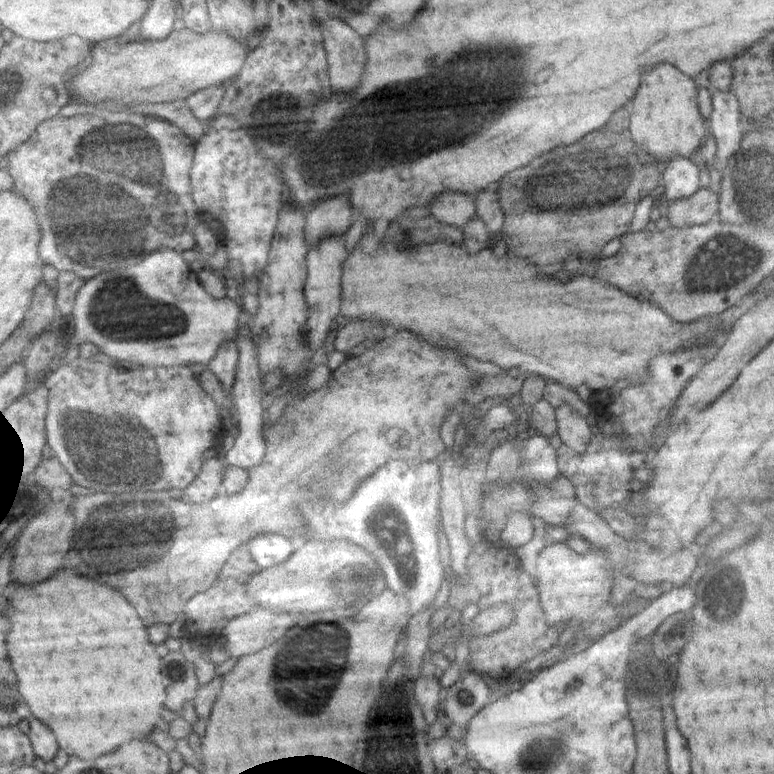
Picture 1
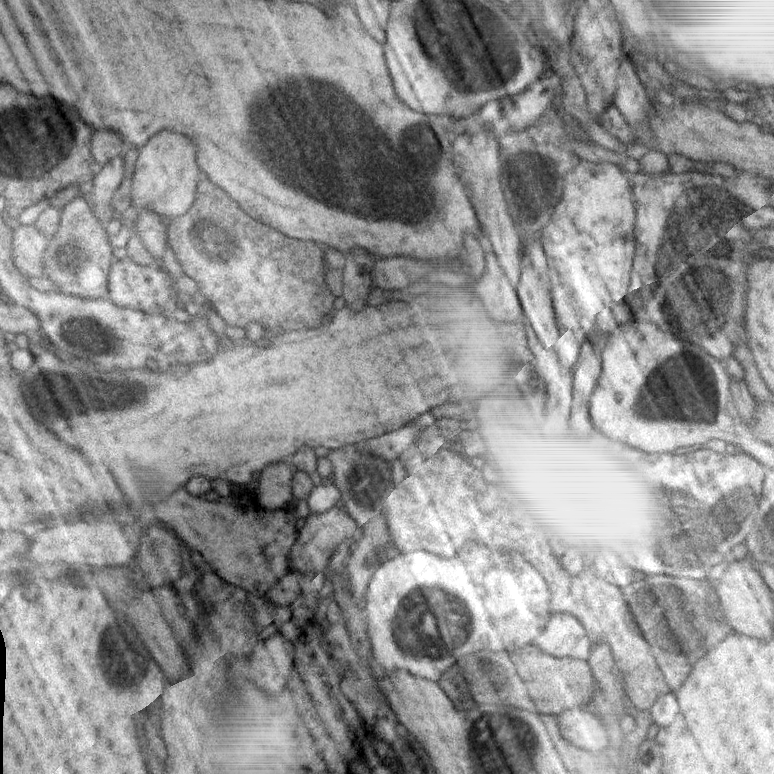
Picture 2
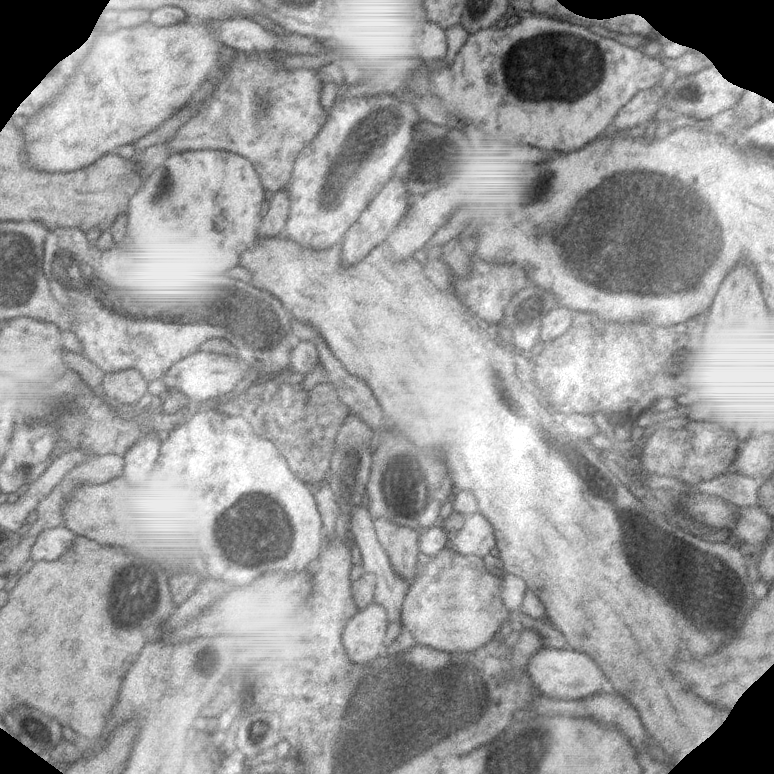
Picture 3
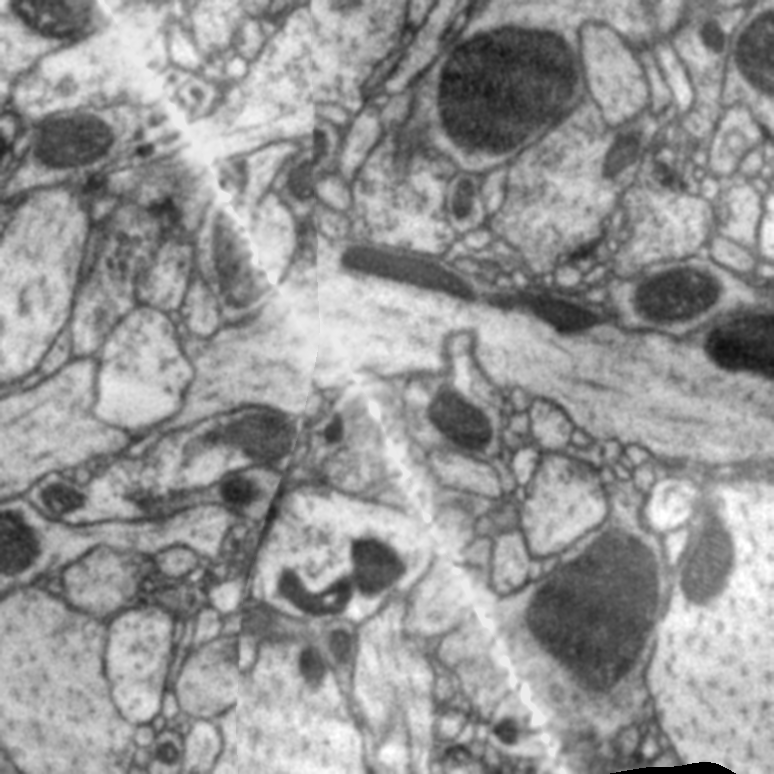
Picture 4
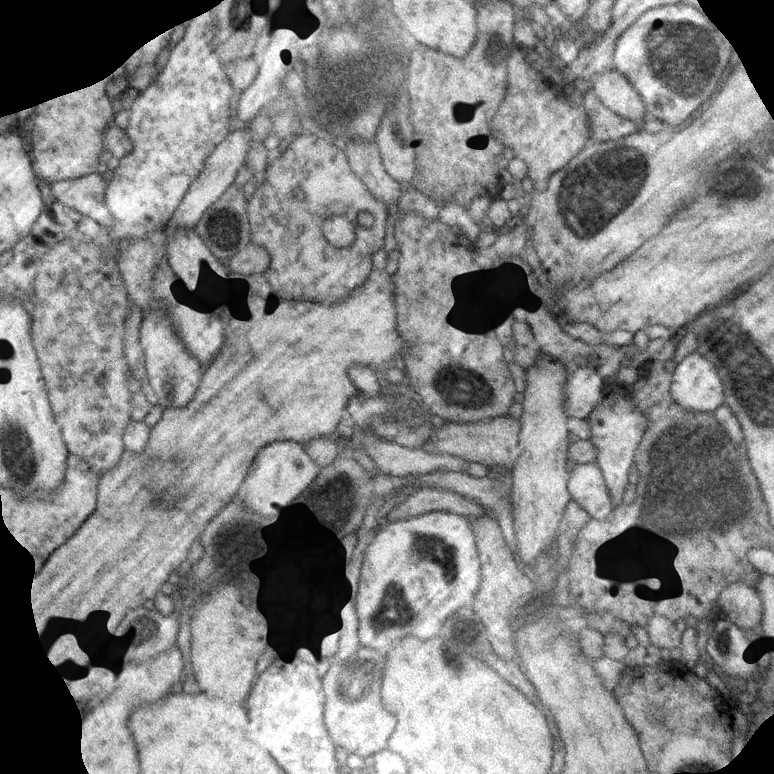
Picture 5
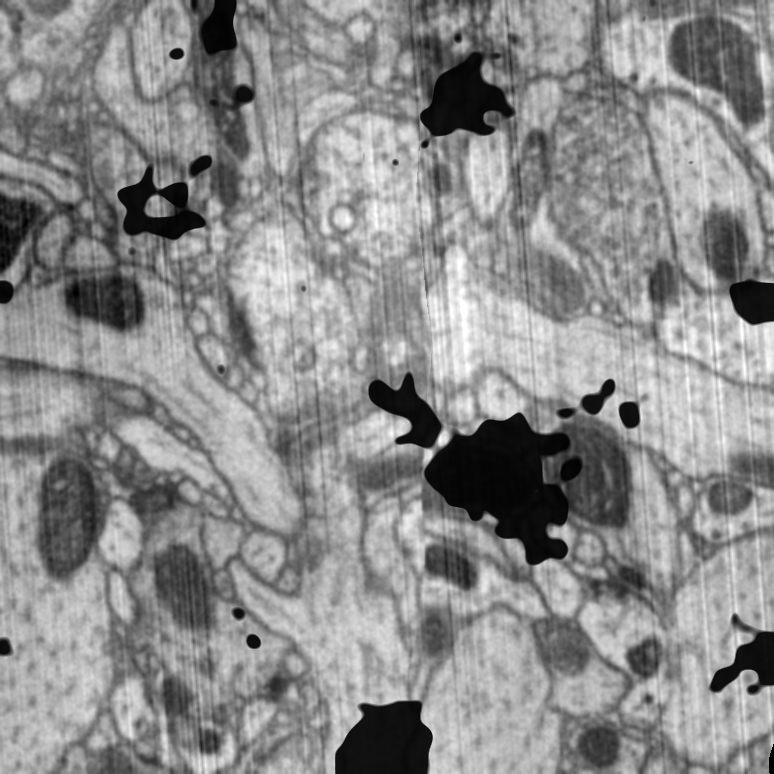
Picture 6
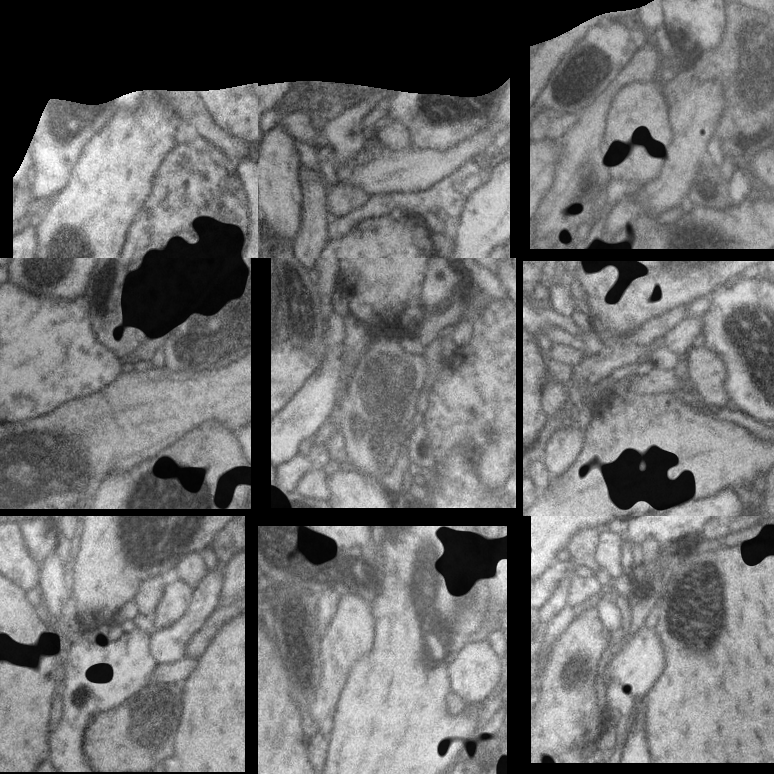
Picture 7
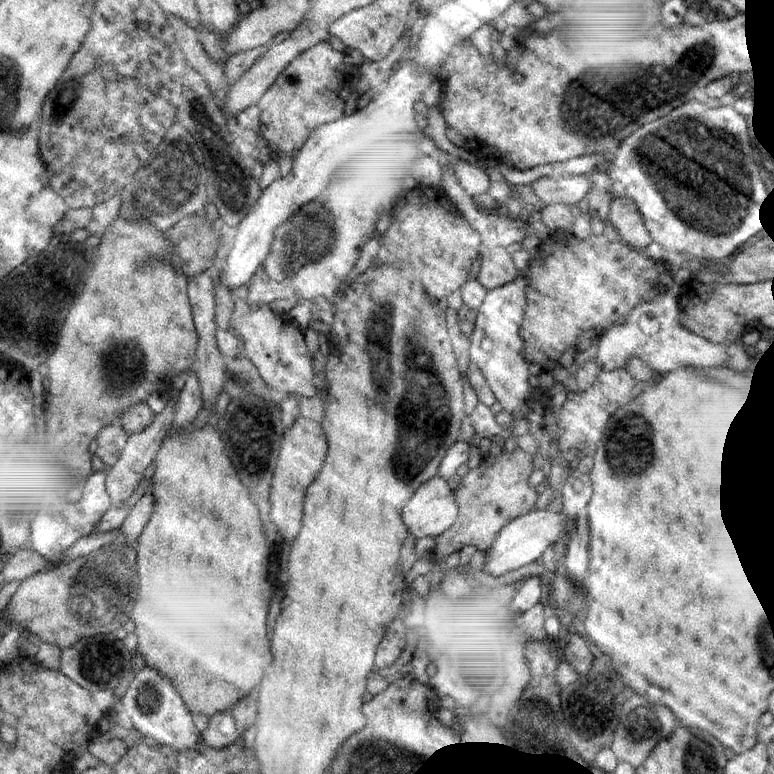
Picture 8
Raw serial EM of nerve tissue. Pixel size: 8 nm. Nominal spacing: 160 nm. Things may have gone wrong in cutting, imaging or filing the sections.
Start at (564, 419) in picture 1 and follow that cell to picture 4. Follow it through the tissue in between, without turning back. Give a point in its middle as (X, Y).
(548, 425)

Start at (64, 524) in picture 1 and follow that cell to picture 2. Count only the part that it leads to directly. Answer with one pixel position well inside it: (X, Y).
(746, 604)

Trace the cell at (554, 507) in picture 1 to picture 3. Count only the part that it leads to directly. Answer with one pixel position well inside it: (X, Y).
(402, 545)

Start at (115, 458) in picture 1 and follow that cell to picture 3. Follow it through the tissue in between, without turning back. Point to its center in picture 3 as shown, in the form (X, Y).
(128, 316)

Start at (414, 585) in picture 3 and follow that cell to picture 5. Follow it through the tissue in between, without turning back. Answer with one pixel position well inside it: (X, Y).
(617, 427)

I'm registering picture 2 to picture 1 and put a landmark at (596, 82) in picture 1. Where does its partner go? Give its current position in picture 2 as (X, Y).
(234, 160)

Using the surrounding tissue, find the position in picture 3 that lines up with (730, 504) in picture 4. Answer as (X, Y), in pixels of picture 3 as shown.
(584, 704)

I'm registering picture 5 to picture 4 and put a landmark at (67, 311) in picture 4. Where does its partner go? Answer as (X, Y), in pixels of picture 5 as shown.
(57, 460)

